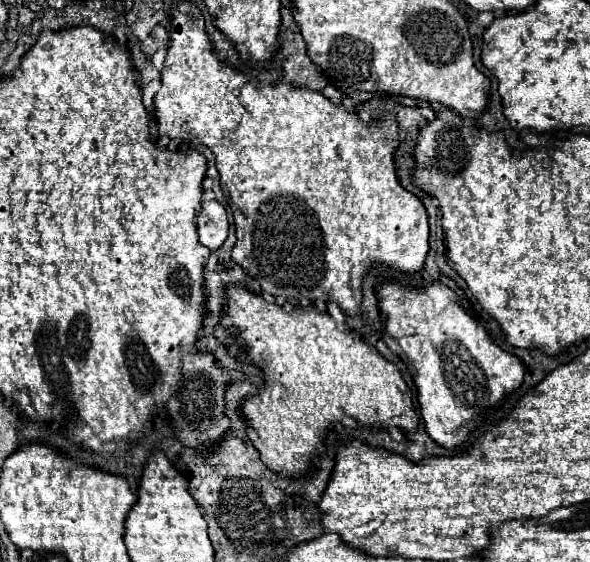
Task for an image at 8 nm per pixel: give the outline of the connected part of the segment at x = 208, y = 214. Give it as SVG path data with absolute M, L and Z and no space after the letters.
M217 200L203 202L203 210L199 212L197 220L197 232L199 232L199 244L207 246L211 252L221 248L229 232L227 212L223 204L219 204Z

